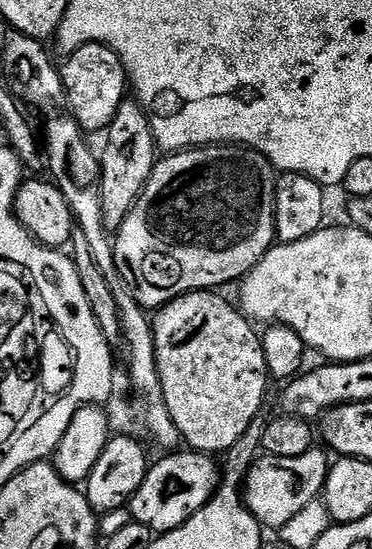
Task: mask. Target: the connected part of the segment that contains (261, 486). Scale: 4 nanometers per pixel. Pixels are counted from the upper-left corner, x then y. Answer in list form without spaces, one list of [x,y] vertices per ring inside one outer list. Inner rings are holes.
[[[318,446],[300,454],[300,458],[263,455],[255,459],[247,468],[244,477],[244,499],[247,510],[258,519],[263,529],[282,529],[288,522],[292,522],[292,518],[296,518],[296,514],[300,514],[300,510],[304,510],[304,506],[315,503],[321,497],[322,489],[326,487],[331,463],[331,457]]]

